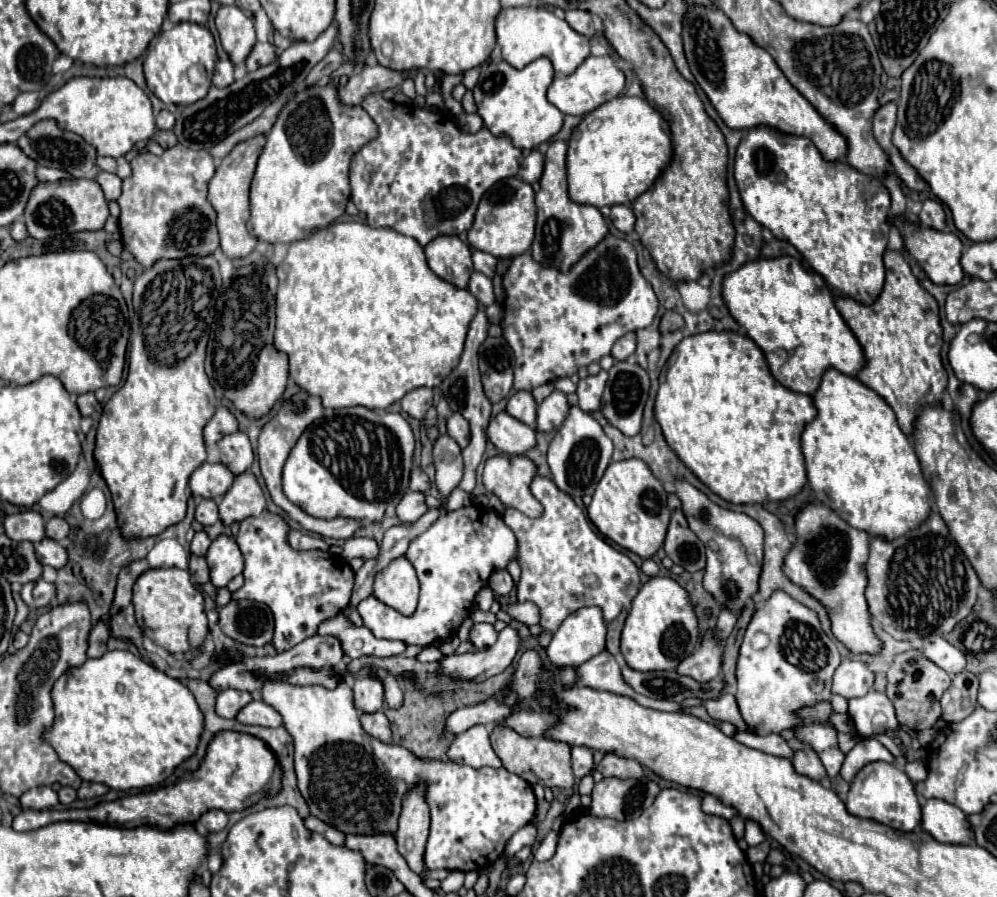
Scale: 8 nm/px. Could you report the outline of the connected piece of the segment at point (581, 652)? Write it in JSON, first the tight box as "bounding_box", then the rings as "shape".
{"bounding_box":[547,606,607,668],"shape":[[[597,606],[579,608],[577,612],[567,616],[559,626],[559,630],[553,634],[551,644],[547,646],[547,660],[557,668],[579,668],[583,662],[605,650],[605,634],[607,626],[603,622],[601,608]]]}

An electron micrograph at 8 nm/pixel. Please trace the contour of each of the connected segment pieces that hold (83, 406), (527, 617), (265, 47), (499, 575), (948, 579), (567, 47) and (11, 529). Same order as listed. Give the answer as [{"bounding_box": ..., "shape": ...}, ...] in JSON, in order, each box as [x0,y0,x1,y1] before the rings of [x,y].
[{"bounding_box":[77,392,97,416],"shape":[[[87,392],[87,394],[81,394],[81,396],[77,398],[77,406],[79,406],[79,410],[81,410],[83,416],[91,416],[91,414],[95,412],[97,400],[95,400],[95,396],[93,396],[91,392]]]},{"bounding_box":[501,602,539,626],"shape":[[[501,602],[501,608],[507,610],[515,620],[527,624],[527,626],[536,625],[539,622],[539,610],[533,602],[507,602],[503,604]]]},{"bounding_box":[245,42,275,72],"shape":[[[257,42],[245,60],[245,68],[247,68],[247,72],[253,72],[261,66],[267,66],[273,58],[275,58],[275,46],[269,42],[265,42],[265,44]]]},{"bounding_box":[489,570,513,596],"shape":[[[499,570],[499,572],[493,572],[493,576],[489,578],[489,588],[493,592],[499,592],[501,596],[507,596],[511,590],[513,590],[513,580],[509,576],[507,570]]]},{"bounding_box":[865,512,981,642],"shape":[[[931,512],[923,524],[891,542],[883,536],[871,538],[871,554],[865,568],[869,574],[869,586],[865,590],[869,612],[881,624],[881,628],[895,640],[917,642],[919,634],[927,636],[939,632],[941,636],[945,636],[953,632],[953,628],[973,612],[973,606],[977,602],[977,590],[981,586],[973,566],[953,540],[939,512]]]},{"bounding_box":[495,6,589,76],"shape":[[[537,6],[501,8],[501,12],[495,18],[495,34],[497,34],[497,44],[501,48],[503,60],[517,70],[545,56],[553,62],[555,74],[565,76],[575,72],[579,64],[589,56],[589,38],[577,34],[565,20],[557,18],[547,8],[537,8]]]},{"bounding_box":[3,510,45,542],"shape":[[[23,510],[17,514],[9,514],[3,518],[5,534],[17,542],[29,540],[39,542],[45,538],[45,520],[35,510]]]}]

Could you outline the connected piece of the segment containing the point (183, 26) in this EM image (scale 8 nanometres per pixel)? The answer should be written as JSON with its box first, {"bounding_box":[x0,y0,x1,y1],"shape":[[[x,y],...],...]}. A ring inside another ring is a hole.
{"bounding_box":[143,22,217,106],"shape":[[[179,22],[171,30],[159,32],[149,44],[147,58],[143,62],[145,80],[149,90],[167,106],[169,104],[193,104],[201,100],[211,88],[211,76],[217,62],[215,38],[213,34],[195,22]],[[193,70],[199,70],[199,78],[193,76]]]}

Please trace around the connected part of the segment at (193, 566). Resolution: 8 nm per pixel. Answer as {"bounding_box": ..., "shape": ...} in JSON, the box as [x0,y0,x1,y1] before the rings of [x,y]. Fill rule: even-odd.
{"bounding_box":[189,556,209,584],"shape":[[[191,556],[189,562],[189,572],[195,584],[207,584],[209,582],[209,568],[203,556]]]}

